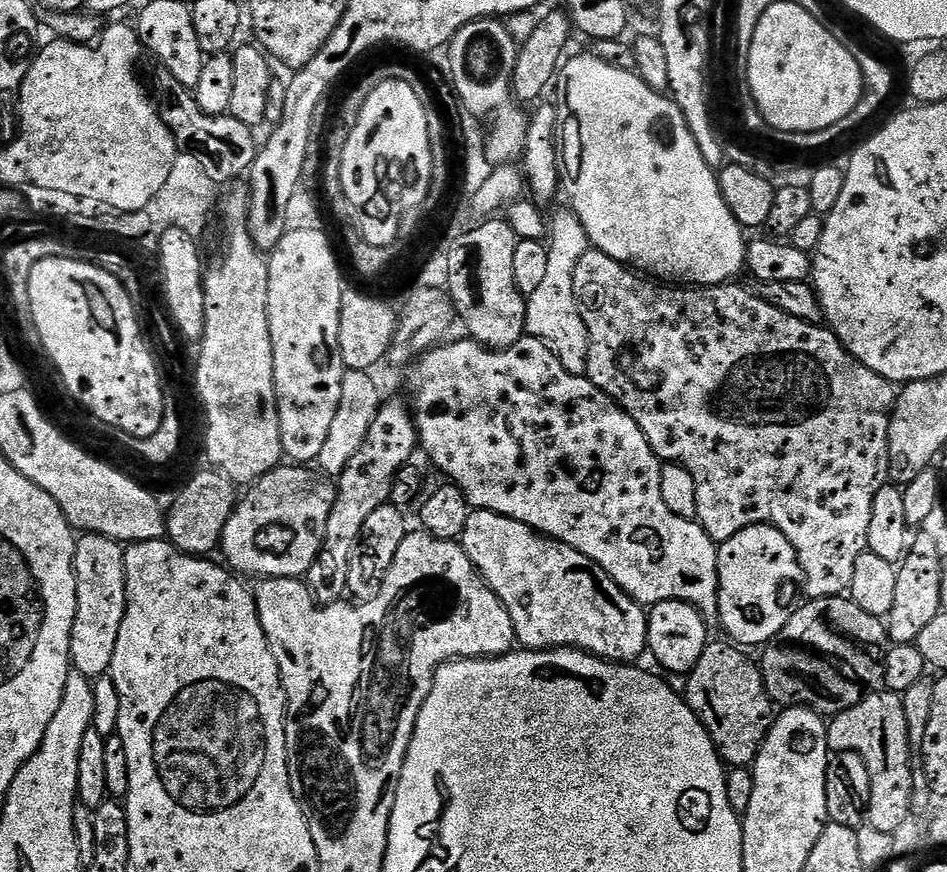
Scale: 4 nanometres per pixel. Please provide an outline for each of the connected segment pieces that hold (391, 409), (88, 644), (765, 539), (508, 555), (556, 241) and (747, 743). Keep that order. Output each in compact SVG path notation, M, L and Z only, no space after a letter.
M385 399L370 422L362 446L358 446L354 458L346 462L346 470L342 470L338 477L336 501L326 522L324 546L306 577L308 589L321 605L345 599L348 590L348 559L356 540L362 534L362 522L366 522L366 518L370 518L370 513L378 510L378 506L389 503L388 495L393 478L398 470L409 464L415 452L418 452L418 437L409 405L405 401L403 404L400 400Z
M84 534L76 541L76 617L70 638L71 667L83 676L99 678L109 675L118 630L126 614L126 570L124 548L120 541L105 536Z
M755 524L743 528L734 538L723 541L716 553L718 558L718 582L720 583L720 618L719 627L729 632L737 645L763 646L778 635L790 622L792 613L802 596L804 571L798 562L798 554L794 554L794 546L786 542L786 534L768 524Z
M481 508L469 511L466 518L466 526L462 530L458 543L464 549L464 553L470 558L472 565L476 567L478 575L486 581L490 586L490 590L494 590L494 594L502 602L502 606L506 606L506 614L510 614L510 622L514 622L514 634L517 641L525 649L579 648L581 652L588 652L591 656L601 656L603 660L613 662L636 662L639 661L636 659L640 655L645 655L648 647L648 612L645 605L626 595L610 578L610 574L606 574L606 570L602 570L602 566L598 566L593 560L586 558L586 554L566 546L561 540L554 540L539 532L535 532L533 528L518 522L514 518L506 518L502 514L494 514L490 510L482 510Z
M563 207L547 217L546 274L538 290L526 298L527 335L541 340L570 374L583 376L588 371L588 335L586 322L582 322L582 314L578 314L578 302L574 298L574 266L578 266L582 254L588 252L590 245L578 214L571 207Z
M710 642L706 650L702 650L702 658L698 658L691 672L687 673L686 699L710 734L716 753L725 765L748 768L755 764L762 742L772 729L774 705L764 689L759 663L753 657L751 660L743 647L727 643Z

